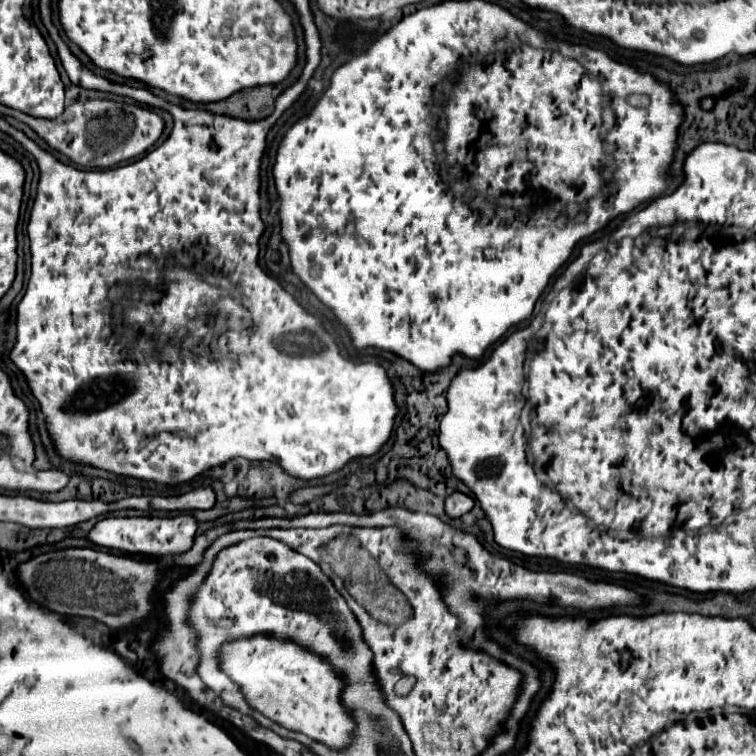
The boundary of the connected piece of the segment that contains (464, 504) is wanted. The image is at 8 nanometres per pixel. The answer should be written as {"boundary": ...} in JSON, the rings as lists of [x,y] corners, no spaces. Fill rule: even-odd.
{"boundary":[[[453,493],[445,499],[445,513],[451,519],[457,519],[457,517],[469,513],[471,507],[473,507],[473,499],[463,495],[463,493]]]}

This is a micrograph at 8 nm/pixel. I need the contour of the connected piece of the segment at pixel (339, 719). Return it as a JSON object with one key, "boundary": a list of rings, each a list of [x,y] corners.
{"boundary":[[[253,637],[247,641],[235,641],[235,645],[223,649],[223,671],[241,685],[249,705],[275,723],[305,733],[333,749],[351,743],[353,721],[345,705],[339,701],[341,679],[335,677],[325,661],[313,653],[291,643],[271,641],[271,637]]]}

